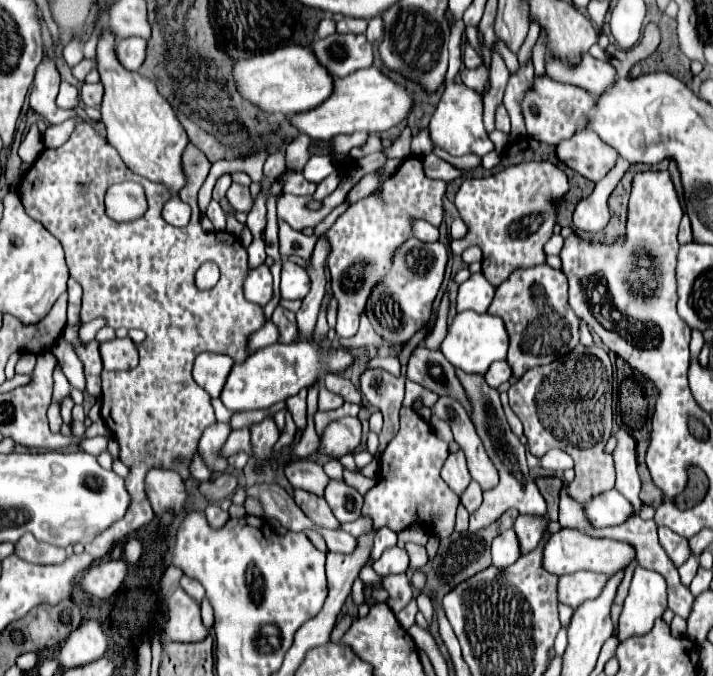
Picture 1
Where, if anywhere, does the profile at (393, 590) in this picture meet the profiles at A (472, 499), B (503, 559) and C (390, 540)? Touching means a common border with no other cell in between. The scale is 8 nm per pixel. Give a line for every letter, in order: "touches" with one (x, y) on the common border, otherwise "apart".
A: apart
B: apart
C: apart

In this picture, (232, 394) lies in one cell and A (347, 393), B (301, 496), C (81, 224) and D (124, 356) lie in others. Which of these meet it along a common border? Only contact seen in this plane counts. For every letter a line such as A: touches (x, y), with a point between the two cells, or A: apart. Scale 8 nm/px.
A: touches (329, 372)
B: apart
C: touches (242, 361)
D: apart

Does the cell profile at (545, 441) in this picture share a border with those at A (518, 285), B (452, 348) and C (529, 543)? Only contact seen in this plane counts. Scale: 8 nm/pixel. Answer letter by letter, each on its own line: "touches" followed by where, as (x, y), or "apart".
A: touches (548, 362)
B: apart
C: apart

